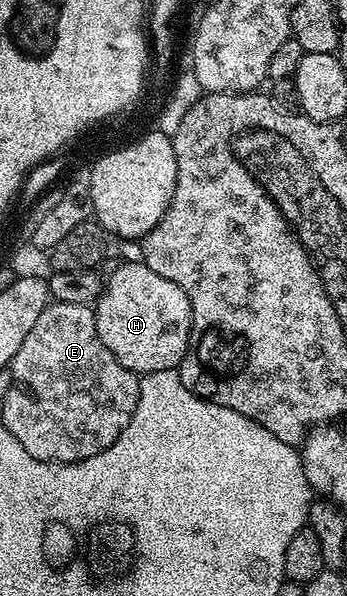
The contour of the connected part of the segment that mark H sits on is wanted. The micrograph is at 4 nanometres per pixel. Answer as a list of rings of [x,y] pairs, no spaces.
[[[142,260],[127,261],[124,265],[117,266],[111,274],[106,274],[103,293],[93,308],[97,335],[101,339],[101,343],[105,343],[105,347],[109,347],[109,351],[113,351],[113,359],[117,359],[117,363],[121,363],[121,367],[142,375],[153,371],[175,369],[183,362],[191,339],[189,299],[185,295],[185,291],[181,291],[181,287],[177,287],[177,283],[169,283],[169,279],[157,275],[157,271],[149,271],[149,267],[144,265]]]

